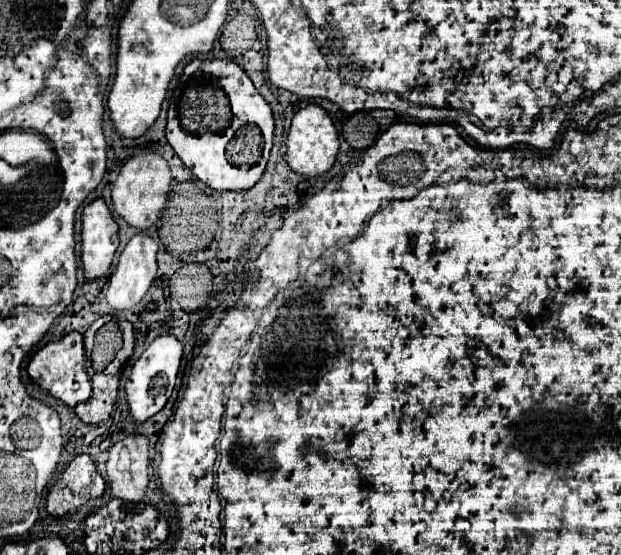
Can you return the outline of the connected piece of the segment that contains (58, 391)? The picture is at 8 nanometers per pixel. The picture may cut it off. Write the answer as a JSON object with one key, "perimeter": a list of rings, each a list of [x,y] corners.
{"perimeter":[[[72,331],[72,333],[66,333],[60,339],[44,345],[32,357],[32,361],[28,365],[28,373],[30,373],[30,379],[40,383],[44,391],[52,393],[56,399],[60,399],[62,403],[66,403],[70,407],[76,407],[76,403],[82,403],[84,399],[88,399],[90,377],[88,377],[88,371],[86,371],[86,351],[84,351],[82,333]]]}

